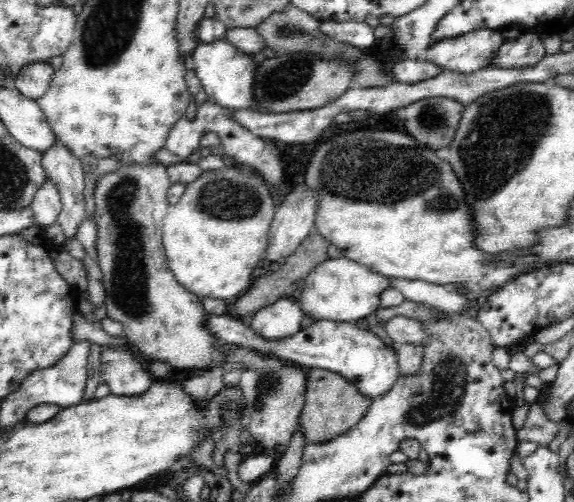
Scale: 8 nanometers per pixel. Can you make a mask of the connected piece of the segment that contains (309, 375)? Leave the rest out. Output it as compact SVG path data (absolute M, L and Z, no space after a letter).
M307 368L305 372L305 390L303 391L303 409L298 419L299 430L305 443L324 444L350 430L366 413L371 398L363 396L359 389L338 373L326 369Z

